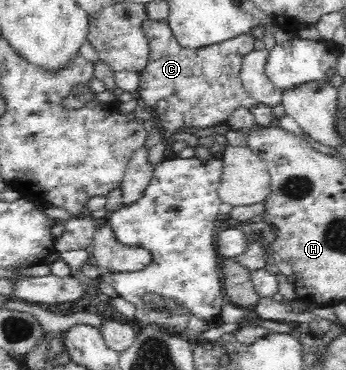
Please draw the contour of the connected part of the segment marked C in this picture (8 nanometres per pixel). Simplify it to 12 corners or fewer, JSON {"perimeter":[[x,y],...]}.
{"perimeter":[[168,20],[144,22],[152,55],[137,99],[163,137],[226,125],[244,107],[255,38],[189,49]]}

